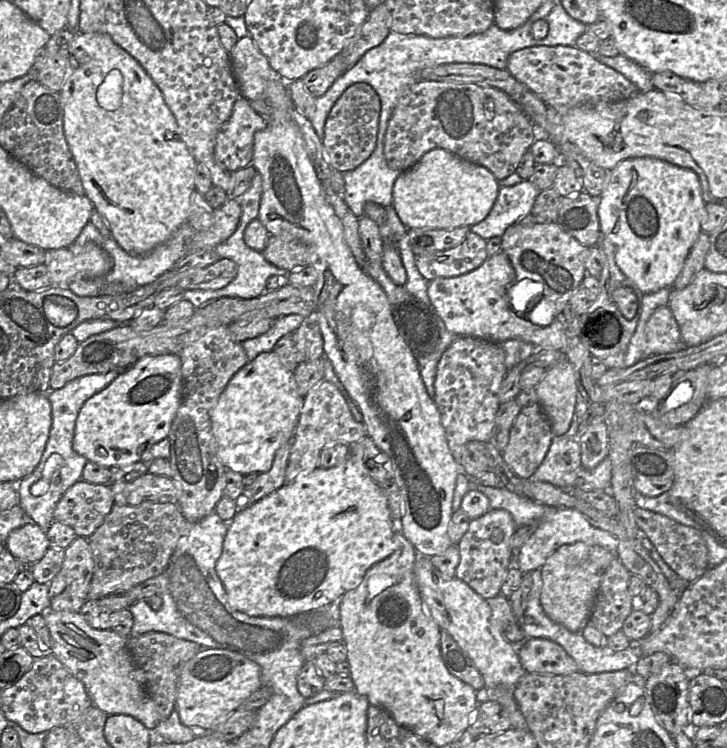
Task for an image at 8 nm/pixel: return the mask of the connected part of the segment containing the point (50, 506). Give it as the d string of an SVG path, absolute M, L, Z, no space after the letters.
M110 371L76 378L58 390L47 394L51 404L52 424L42 458L35 470L18 481L19 506L45 533L54 521L53 513L65 492L76 482L82 481L82 472L88 462L72 447L76 420L84 403L111 384L123 371Z

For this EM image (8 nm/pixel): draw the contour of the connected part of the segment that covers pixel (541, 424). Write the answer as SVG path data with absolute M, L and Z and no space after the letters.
M534 403L521 408L509 431L509 442L501 452L502 458L520 479L528 480L545 459L554 436L552 428L542 407Z

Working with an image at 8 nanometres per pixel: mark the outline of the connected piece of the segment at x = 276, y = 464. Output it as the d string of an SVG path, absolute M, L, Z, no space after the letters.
M293 440L282 445L275 454L271 469L258 474L253 485L244 488L242 494L235 500L237 513L250 507L257 501L277 491L285 485L285 474L292 448Z

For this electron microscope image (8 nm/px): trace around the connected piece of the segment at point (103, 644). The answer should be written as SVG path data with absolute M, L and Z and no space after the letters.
M47 610L42 612L53 640L52 654L81 681L92 701L108 715L130 715L149 730L160 723L156 705L141 683L141 672L134 664L129 648L129 637L114 630L91 627L80 612Z

